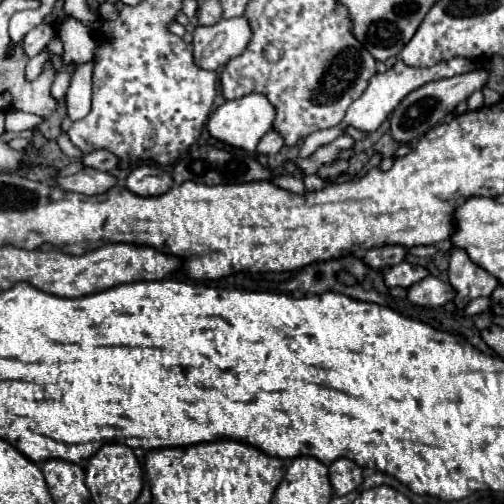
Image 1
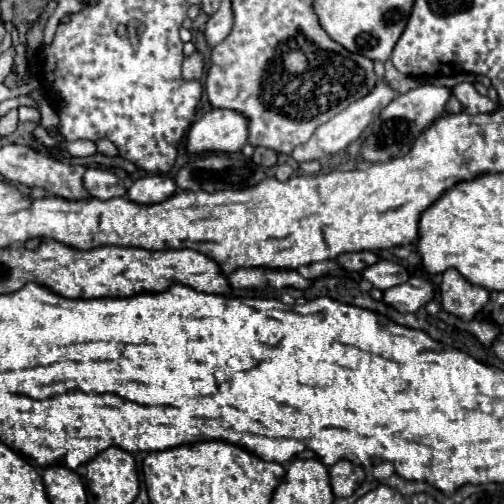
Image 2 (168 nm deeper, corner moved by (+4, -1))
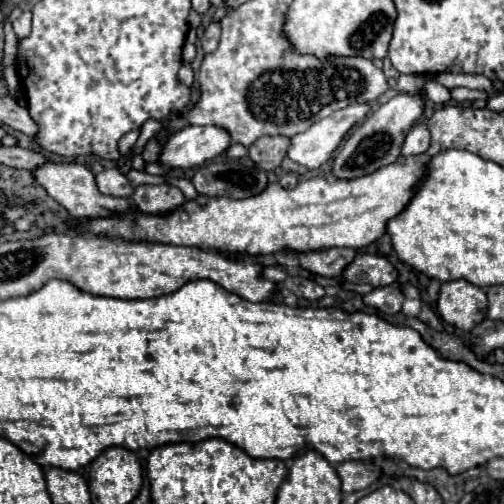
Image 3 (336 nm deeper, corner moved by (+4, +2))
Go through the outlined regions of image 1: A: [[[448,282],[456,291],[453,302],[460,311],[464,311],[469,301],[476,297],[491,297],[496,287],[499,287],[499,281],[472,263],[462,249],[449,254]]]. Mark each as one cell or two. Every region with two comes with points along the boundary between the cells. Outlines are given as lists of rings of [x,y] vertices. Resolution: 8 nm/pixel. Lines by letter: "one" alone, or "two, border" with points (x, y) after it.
A: one

